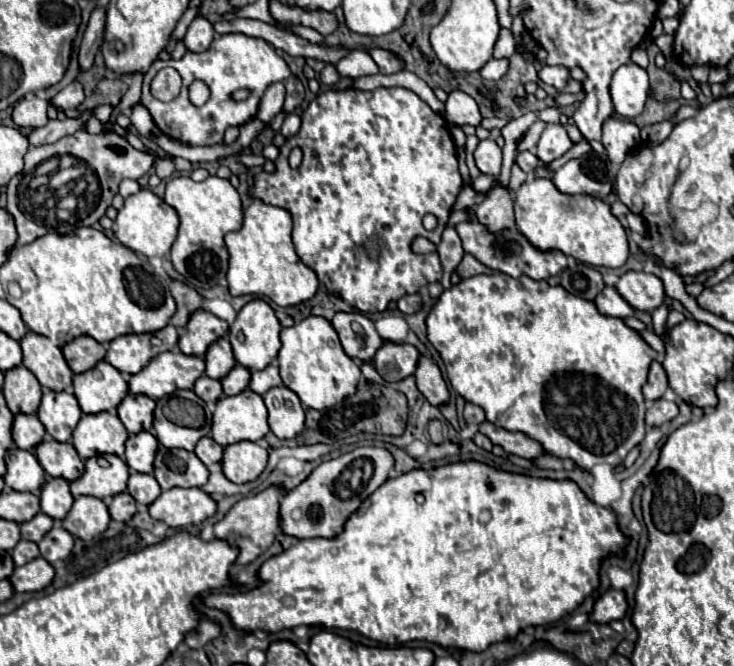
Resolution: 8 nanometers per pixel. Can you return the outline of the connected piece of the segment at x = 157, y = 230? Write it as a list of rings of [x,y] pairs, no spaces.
[[[140,189],[136,195],[130,195],[124,199],[124,207],[118,211],[118,217],[114,221],[114,237],[124,247],[144,255],[144,257],[158,257],[168,255],[178,231],[178,215],[172,207],[168,207],[160,197],[156,197],[152,191]]]

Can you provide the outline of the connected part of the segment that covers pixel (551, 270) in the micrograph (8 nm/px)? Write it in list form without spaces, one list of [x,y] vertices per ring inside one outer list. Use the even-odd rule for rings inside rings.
[[[464,221],[464,223],[458,223],[456,225],[456,231],[462,239],[462,247],[466,253],[472,253],[480,263],[484,263],[486,267],[494,269],[494,271],[502,271],[510,277],[520,277],[520,275],[528,275],[536,281],[542,281],[542,279],[550,279],[552,275],[558,275],[562,269],[566,269],[566,255],[562,253],[556,253],[556,251],[538,251],[534,249],[528,239],[516,229],[504,229],[496,235],[488,233],[478,221]]]

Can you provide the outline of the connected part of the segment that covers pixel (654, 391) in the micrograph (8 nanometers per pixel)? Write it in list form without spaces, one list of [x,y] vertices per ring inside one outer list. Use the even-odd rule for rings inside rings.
[[[654,361],[650,365],[650,373],[648,373],[648,383],[644,385],[644,397],[646,401],[656,401],[658,397],[664,395],[664,391],[668,389],[668,381],[666,381],[666,373],[662,369],[662,365],[658,361]]]

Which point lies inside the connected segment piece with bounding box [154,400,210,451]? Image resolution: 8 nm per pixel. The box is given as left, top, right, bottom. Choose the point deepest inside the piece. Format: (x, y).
(171, 436)

